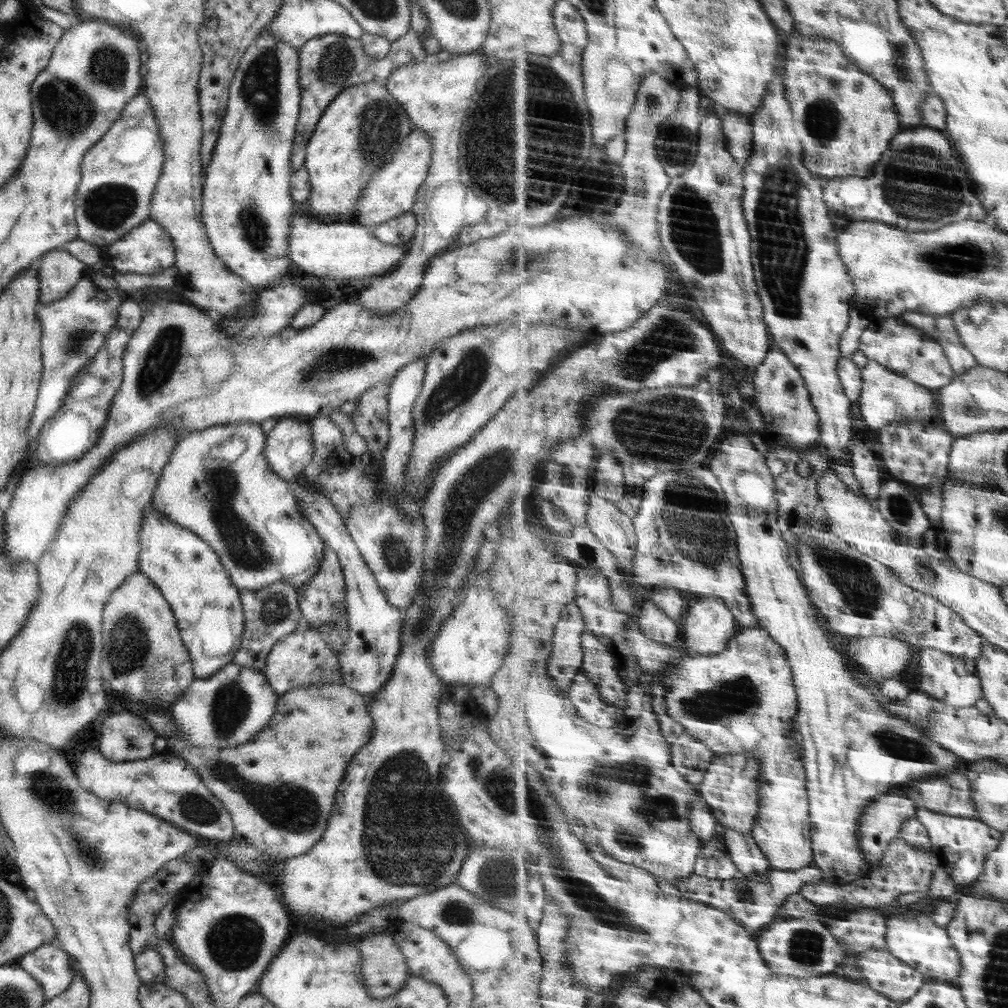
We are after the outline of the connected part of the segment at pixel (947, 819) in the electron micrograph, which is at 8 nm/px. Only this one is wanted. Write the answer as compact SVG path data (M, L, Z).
M919 805L918 818L928 827L934 843L934 852L940 858L941 866L952 874L961 893L968 891L968 888L974 886L978 880L982 880L988 856L1002 846L1002 830L986 824L980 818L938 814L926 806Z

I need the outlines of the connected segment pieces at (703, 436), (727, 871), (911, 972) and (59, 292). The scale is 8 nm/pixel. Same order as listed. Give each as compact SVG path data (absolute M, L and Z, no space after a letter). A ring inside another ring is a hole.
M702 380L700 384L696 386L668 386L668 388L644 388L640 392L632 392L632 394L624 394L624 392L612 392L612 394L606 394L602 398L598 398L596 402L592 402L590 406L590 412L586 412L586 424L587 435L592 443L597 448L598 453L612 454L617 456L621 460L622 465L625 467L625 477L627 480L627 494L626 499L634 510L641 510L644 498L646 484L648 484L651 478L663 473L675 472L676 470L692 470L696 466L700 466L712 452L714 444L720 440L722 432L724 432L724 414L726 414L726 398L722 392L718 392L716 388L710 390L710 382L708 380Z
M722 830L712 840L704 842L697 858L696 872L699 875L726 880L734 878L738 871L738 865L730 855Z
M889 949L870 950L869 952L858 954L856 966L858 966L857 970L864 974L867 985L882 994L890 996L899 1005L912 1001L917 996L917 992L926 985L924 984L926 978L917 967L914 968L909 962L904 962L901 958L891 954Z
M60 249L46 252L35 265L37 265L36 271L40 279L38 300L42 304L50 304L50 302L64 298L88 269L110 276L114 274L112 266L107 265L106 258L102 257L99 262L90 266L68 251L60 251Z

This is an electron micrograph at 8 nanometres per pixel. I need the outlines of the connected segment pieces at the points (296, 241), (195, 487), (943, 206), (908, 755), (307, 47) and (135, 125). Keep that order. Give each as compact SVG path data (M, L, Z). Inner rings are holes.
M293 214L291 218L288 258L294 270L304 270L314 276L328 278L372 278L388 273L406 256L407 243L382 243L370 231L354 222L320 221L310 214Z
M242 421L236 424L226 424L225 426L210 426L203 430L190 432L180 438L178 445L174 452L172 452L167 466L162 470L160 478L158 478L158 484L153 493L153 498L150 506L156 507L158 511L162 511L170 521L174 521L186 529L196 533L200 539L207 542L210 548L214 549L214 552L218 555L222 567L226 570L226 573L230 577L230 580L234 583L237 589L244 590L260 590L264 586L270 586L276 582L288 582L290 586L296 590L302 588L306 582L310 582L310 578L318 573L323 562L322 556L324 556L324 544L322 537L318 534L318 531L312 523L300 513L298 510L296 496L292 493L293 483L286 481L269 468L268 460L265 456L265 450L267 446L267 434L261 428L260 423L252 423Z
M922 126L903 130L894 138L893 144L875 170L876 174L866 178L834 178L828 182L828 186L825 185L826 204L839 227L849 226L854 220L864 221L868 218L874 221L882 220L908 231L941 230L969 220L992 221L984 200L978 198L978 190L982 192L980 185L970 178L969 166L964 164L956 147L942 129Z
M728 434L724 439L724 442L722 442L722 444L718 447L716 458L714 458L714 462L712 462L712 470L714 470L714 473L718 475L719 479L721 479L721 485L725 488L727 498L729 499L731 507L730 518L733 519L735 530L737 531L738 548L741 554L743 572L745 572L745 576L747 577L746 581L748 581L748 594L750 594L750 599L752 599L754 613L756 613L756 615L758 615L758 619L760 619L760 627L770 631L770 635L772 635L774 639L778 640L778 643L782 643L782 646L786 647L789 661L792 663L792 669L794 669L794 679L796 679L796 686L798 689L798 695L800 695L801 705L801 712L796 720L798 722L798 730L803 735L803 745L805 746L805 763L807 776L809 778L809 795L811 798L811 814L813 821L815 864L824 870L824 874L826 874L825 882L836 883L840 886L856 882L861 880L861 878L870 876L873 872L872 863L866 859L866 853L864 853L864 849L862 849L862 845L860 845L860 820L862 820L862 816L864 816L866 808L868 808L870 804L874 804L880 796L884 796L885 793L892 792L892 790L894 790L896 786L900 786L900 784L908 784L910 780L917 781L919 779L936 778L939 774L960 770L960 766L958 764L958 762L960 762L960 756L958 756L958 754L954 754L954 752L950 752L950 750L946 750L946 748L942 748L942 744L938 744L938 742L930 740L930 736L926 734L926 730L924 730L924 728L920 728L920 726L912 724L912 722L908 722L908 720L904 720L904 718L892 717L891 713L888 713L881 706L882 702L878 700L878 696L876 696L874 692L870 692L866 686L862 686L862 684L860 684L860 682L852 676L852 672L850 672L850 670L848 670L848 666L846 666L846 657L843 652L828 636L826 630L818 624L818 610L809 596L809 590L807 589L805 582L802 582L803 579L800 576L800 572L798 572L798 570L796 570L796 566L792 564L792 558L790 558L790 548L788 548L789 542L785 539L785 535L783 534L783 530L779 524L779 503L776 502L776 492L774 492L774 490L776 490L777 482L774 482L775 476L772 476L772 469L769 466L767 456L764 456L760 450L756 450L756 446L748 440L746 435ZM744 472L754 472L754 474L760 474L760 476L762 476L768 484L772 482L772 484L770 484L770 486L772 486L772 494L768 492L768 508L762 508L762 510L752 508L752 506L750 506L750 502L746 502L746 500L740 496L738 486L736 486L736 480L738 480Z
M410 29L398 42L392 44L390 52L380 62L370 58L364 52L360 39L350 38L346 35L325 34L307 40L299 49L300 70L298 70L298 76L302 94L300 94L300 112L298 124L296 124L297 134L294 136L294 146L292 146L290 158L292 170L297 171L304 167L308 140L312 138L324 109L342 90L366 82L377 80L384 82L400 64L426 60L428 54L422 45L424 39L425 36Z
M140 92L124 106L122 114L104 136L82 158L82 180L78 184L76 192L75 220L78 227L78 236L82 240L96 247L112 244L112 242L128 234L130 230L141 226L150 216L150 202L154 188L158 184L158 178L162 174L166 156L164 154L164 141L160 137L160 127L154 115L154 107L145 92Z

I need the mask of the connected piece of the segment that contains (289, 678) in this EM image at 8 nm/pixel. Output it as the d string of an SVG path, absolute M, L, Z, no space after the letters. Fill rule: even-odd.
M316 627L296 630L276 642L268 653L263 673L279 695L284 691L296 688L315 685L318 688L340 684L342 682L342 671L340 671L339 655L332 651L332 647L324 641L322 633Z

